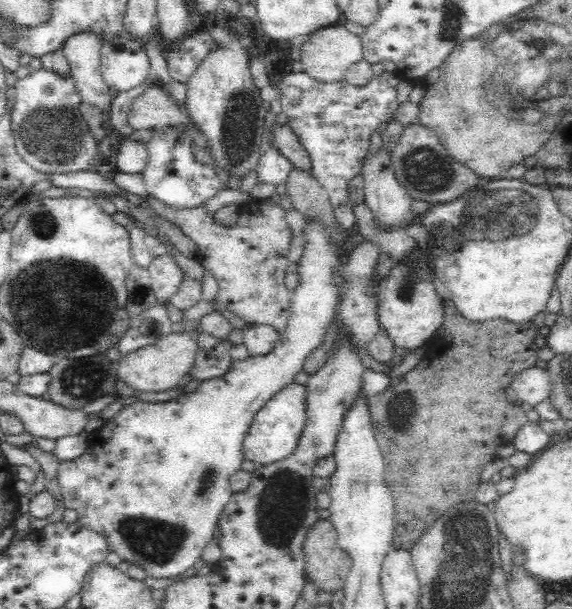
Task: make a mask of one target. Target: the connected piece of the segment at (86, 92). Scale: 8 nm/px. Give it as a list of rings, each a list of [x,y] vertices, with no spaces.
[[[77,32],[70,35],[62,44],[61,52],[68,59],[76,91],[83,103],[105,112],[105,136],[113,135],[109,116],[112,97],[109,87],[102,81],[99,49],[102,35],[93,32]]]

